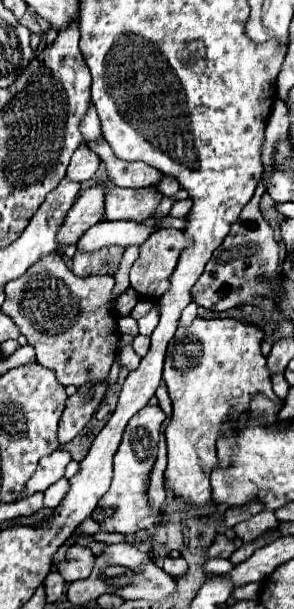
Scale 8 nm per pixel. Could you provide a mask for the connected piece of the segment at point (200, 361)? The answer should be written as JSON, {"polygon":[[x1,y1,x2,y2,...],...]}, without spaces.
{"polygon":[[196,317,192,325,178,327,174,339,166,351,164,363,164,381,168,385,168,393,172,399,172,417,164,429,166,443,168,443,168,467,166,467,166,489,172,491,176,497,190,501,196,507,212,503,212,489,210,489,210,473,216,461,216,439,220,431,220,423,226,419,238,419,246,413,252,395,264,393,270,399,276,399,270,373,266,367,266,357,260,351,264,331,252,323,238,321,238,319,200,319]]}

